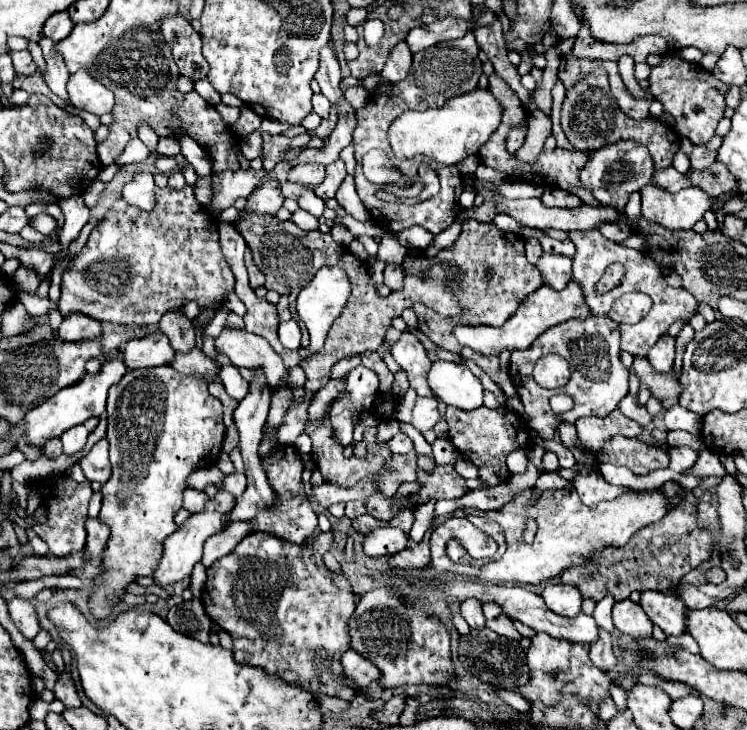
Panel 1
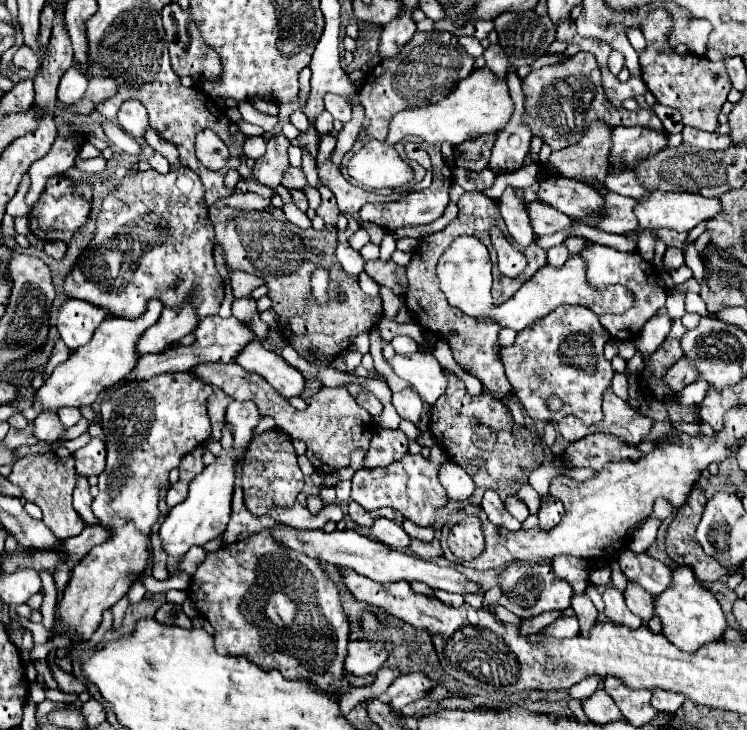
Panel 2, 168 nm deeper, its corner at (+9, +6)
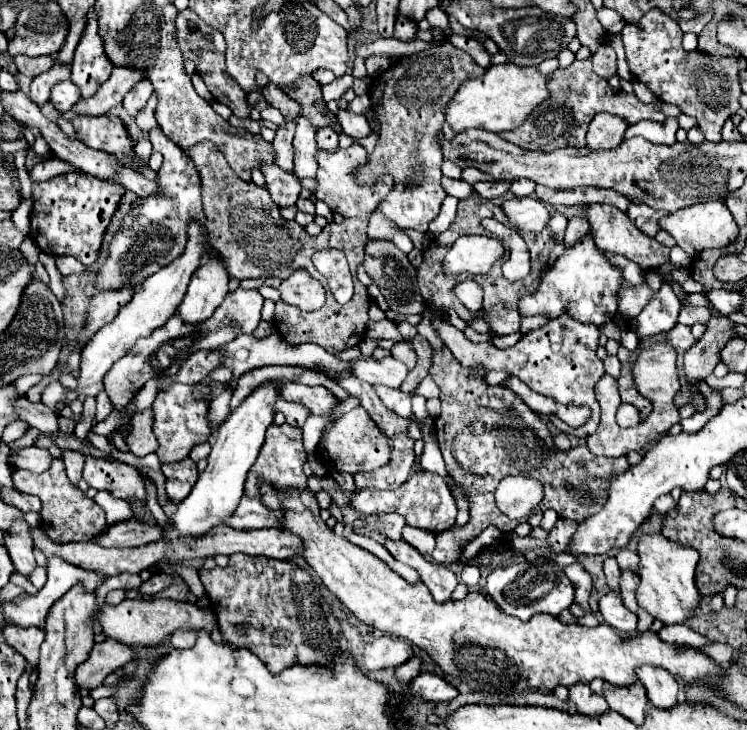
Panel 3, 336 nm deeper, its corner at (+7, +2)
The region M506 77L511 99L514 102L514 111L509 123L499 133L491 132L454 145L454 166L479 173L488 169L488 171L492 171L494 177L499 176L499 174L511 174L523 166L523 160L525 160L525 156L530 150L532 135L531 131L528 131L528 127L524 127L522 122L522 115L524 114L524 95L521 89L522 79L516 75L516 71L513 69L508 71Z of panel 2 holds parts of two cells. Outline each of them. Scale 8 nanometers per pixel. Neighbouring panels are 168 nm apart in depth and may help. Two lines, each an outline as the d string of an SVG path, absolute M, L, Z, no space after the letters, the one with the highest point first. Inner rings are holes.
M515 70L508 71L507 83L514 102L514 111L507 126L498 133L492 154L488 163L488 171L494 177L499 174L511 174L523 166L523 160L529 153L531 145L531 131L524 127L522 115L524 114L524 95L521 89L522 79L516 75Z
M491 132L454 145L454 166L479 173L485 171L497 139L498 133Z

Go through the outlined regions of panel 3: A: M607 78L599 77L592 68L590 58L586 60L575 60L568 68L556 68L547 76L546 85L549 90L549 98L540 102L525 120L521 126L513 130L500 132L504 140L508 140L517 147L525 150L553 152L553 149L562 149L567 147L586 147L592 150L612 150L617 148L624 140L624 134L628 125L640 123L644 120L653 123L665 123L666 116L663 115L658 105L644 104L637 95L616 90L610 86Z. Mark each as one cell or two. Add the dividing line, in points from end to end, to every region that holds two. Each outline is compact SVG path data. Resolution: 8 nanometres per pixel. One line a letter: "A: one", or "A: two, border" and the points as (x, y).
A: two, border (627, 125), (619, 115), (613, 112), (598, 112), (590, 120), (585, 132), (586, 146)

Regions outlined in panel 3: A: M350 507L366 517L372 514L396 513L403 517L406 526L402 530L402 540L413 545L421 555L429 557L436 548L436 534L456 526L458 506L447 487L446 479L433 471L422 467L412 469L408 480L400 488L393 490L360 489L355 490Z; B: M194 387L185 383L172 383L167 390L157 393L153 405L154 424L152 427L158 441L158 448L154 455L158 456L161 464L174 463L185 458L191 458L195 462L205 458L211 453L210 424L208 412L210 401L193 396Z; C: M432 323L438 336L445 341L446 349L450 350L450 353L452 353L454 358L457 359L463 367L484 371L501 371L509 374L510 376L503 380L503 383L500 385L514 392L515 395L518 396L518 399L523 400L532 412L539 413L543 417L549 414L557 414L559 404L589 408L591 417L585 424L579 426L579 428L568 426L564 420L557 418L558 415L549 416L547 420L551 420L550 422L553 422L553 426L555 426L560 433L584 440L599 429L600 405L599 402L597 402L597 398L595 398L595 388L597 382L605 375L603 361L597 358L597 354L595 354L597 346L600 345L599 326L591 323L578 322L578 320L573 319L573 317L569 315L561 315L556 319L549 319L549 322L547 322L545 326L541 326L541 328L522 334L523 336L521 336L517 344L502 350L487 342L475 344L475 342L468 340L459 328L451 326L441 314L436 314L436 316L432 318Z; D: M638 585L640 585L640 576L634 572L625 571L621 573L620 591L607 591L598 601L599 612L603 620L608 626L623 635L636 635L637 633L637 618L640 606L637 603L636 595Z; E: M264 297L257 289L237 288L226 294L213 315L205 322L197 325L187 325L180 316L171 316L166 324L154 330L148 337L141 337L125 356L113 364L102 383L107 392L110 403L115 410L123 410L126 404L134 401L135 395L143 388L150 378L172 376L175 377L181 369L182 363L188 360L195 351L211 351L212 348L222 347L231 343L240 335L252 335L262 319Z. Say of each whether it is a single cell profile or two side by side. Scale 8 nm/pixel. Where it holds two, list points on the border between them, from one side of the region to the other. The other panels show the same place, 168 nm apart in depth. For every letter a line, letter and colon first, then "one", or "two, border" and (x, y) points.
A: two, border (406, 525), (427, 529), (435, 535)
B: two, border (209, 441), (207, 440), (195, 445), (188, 453), (188, 456)
C: two, border (510, 375), (515, 375), (530, 389), (552, 398), (558, 404)
D: two, border (620, 591), (622, 603), (635, 615)
E: one

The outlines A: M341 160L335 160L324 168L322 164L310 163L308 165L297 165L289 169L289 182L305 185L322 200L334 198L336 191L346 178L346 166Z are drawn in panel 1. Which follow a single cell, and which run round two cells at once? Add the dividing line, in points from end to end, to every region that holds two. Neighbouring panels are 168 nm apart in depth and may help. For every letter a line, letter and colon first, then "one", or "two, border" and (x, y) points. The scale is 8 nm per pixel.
A: two, border (325, 168), (325, 175), (320, 183), (315, 186), (311, 184), (305, 185)

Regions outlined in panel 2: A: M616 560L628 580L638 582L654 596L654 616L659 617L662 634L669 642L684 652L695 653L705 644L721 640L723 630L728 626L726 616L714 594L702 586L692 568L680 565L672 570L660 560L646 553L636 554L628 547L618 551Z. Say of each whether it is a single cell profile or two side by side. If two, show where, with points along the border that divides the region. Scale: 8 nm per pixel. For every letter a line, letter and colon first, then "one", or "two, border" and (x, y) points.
A: two, border (670, 569), (671, 579), (668, 585), (654, 596)

